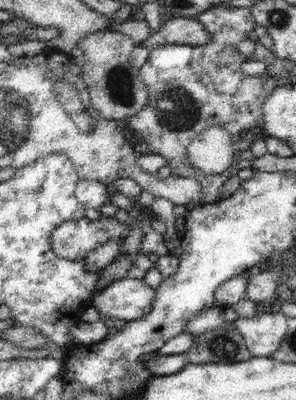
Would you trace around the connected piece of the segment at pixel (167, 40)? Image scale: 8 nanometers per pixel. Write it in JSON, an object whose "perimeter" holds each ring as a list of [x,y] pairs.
{"perimeter":[[[178,17],[162,20],[160,29],[151,31],[148,38],[137,45],[152,49],[157,44],[205,46],[210,41],[207,27],[196,17]]]}

